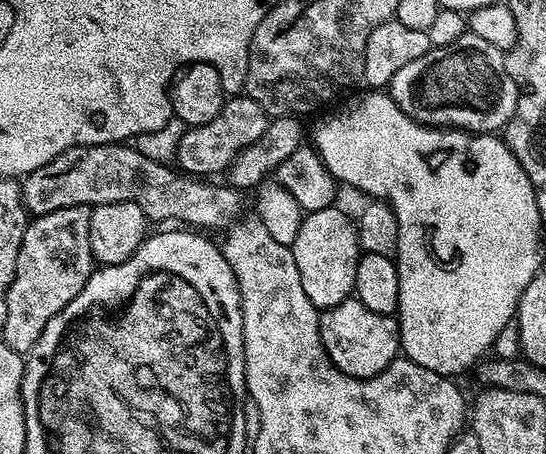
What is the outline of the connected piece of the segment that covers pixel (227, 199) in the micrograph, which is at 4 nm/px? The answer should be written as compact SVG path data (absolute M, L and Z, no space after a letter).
M109 142L99 146L73 146L64 152L60 152L60 156L56 156L48 164L36 168L36 172L27 174L21 179L22 204L31 215L37 216L73 206L93 208L104 204L131 202L144 212L144 216L151 223L187 224L192 228L206 228L202 226L226 228L239 217L238 198L240 198L240 194L233 186L229 184L213 186L210 183L213 181L203 180L198 176L187 176L175 169L173 165L171 166L165 166L162 160L150 154L141 154L137 148L130 144Z

